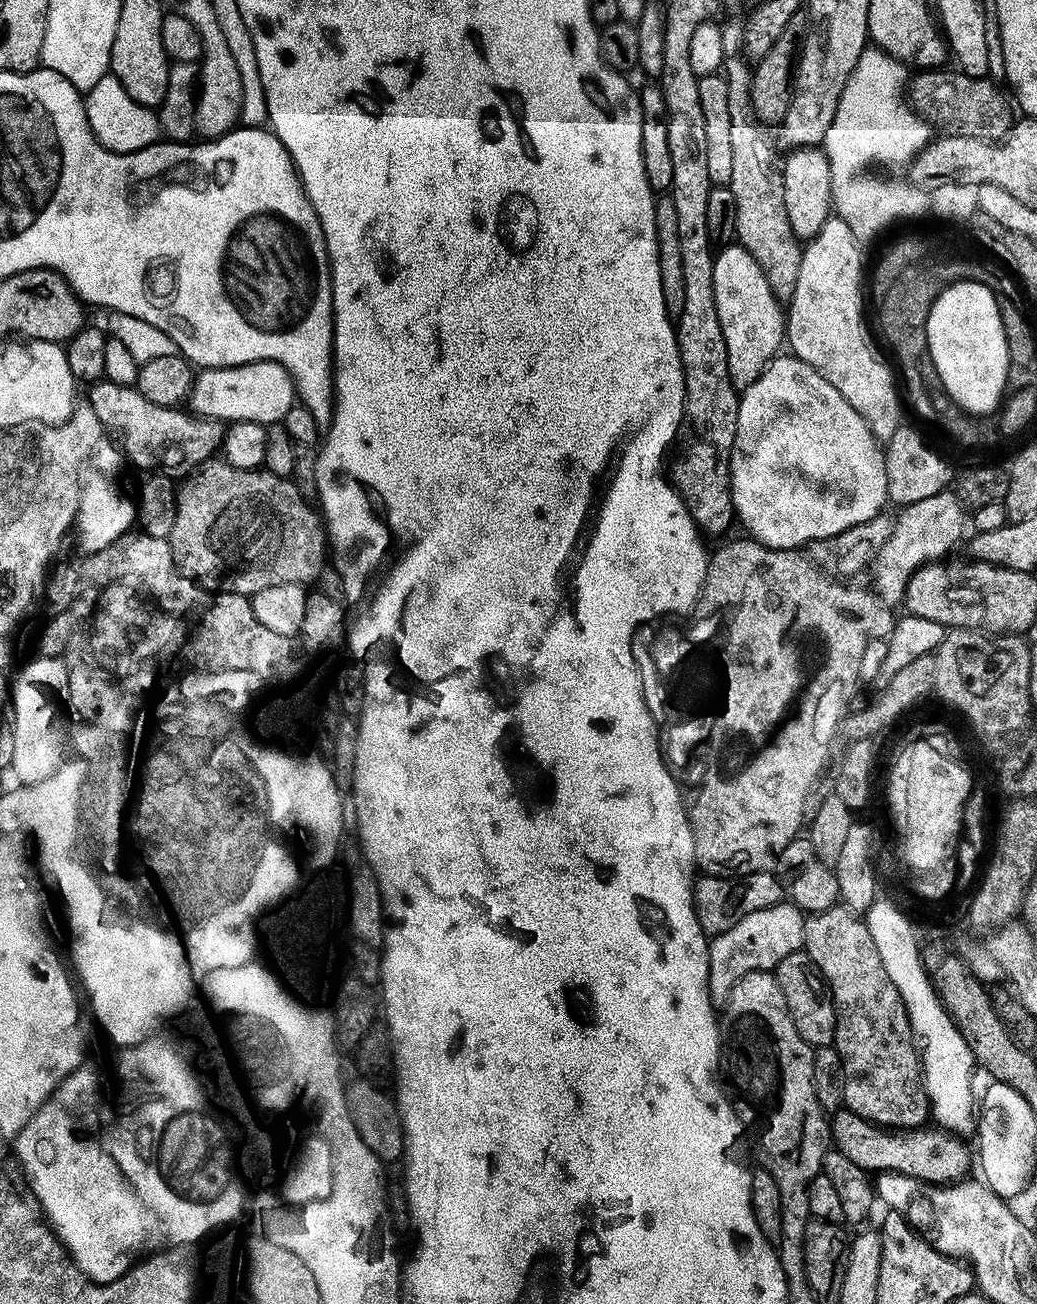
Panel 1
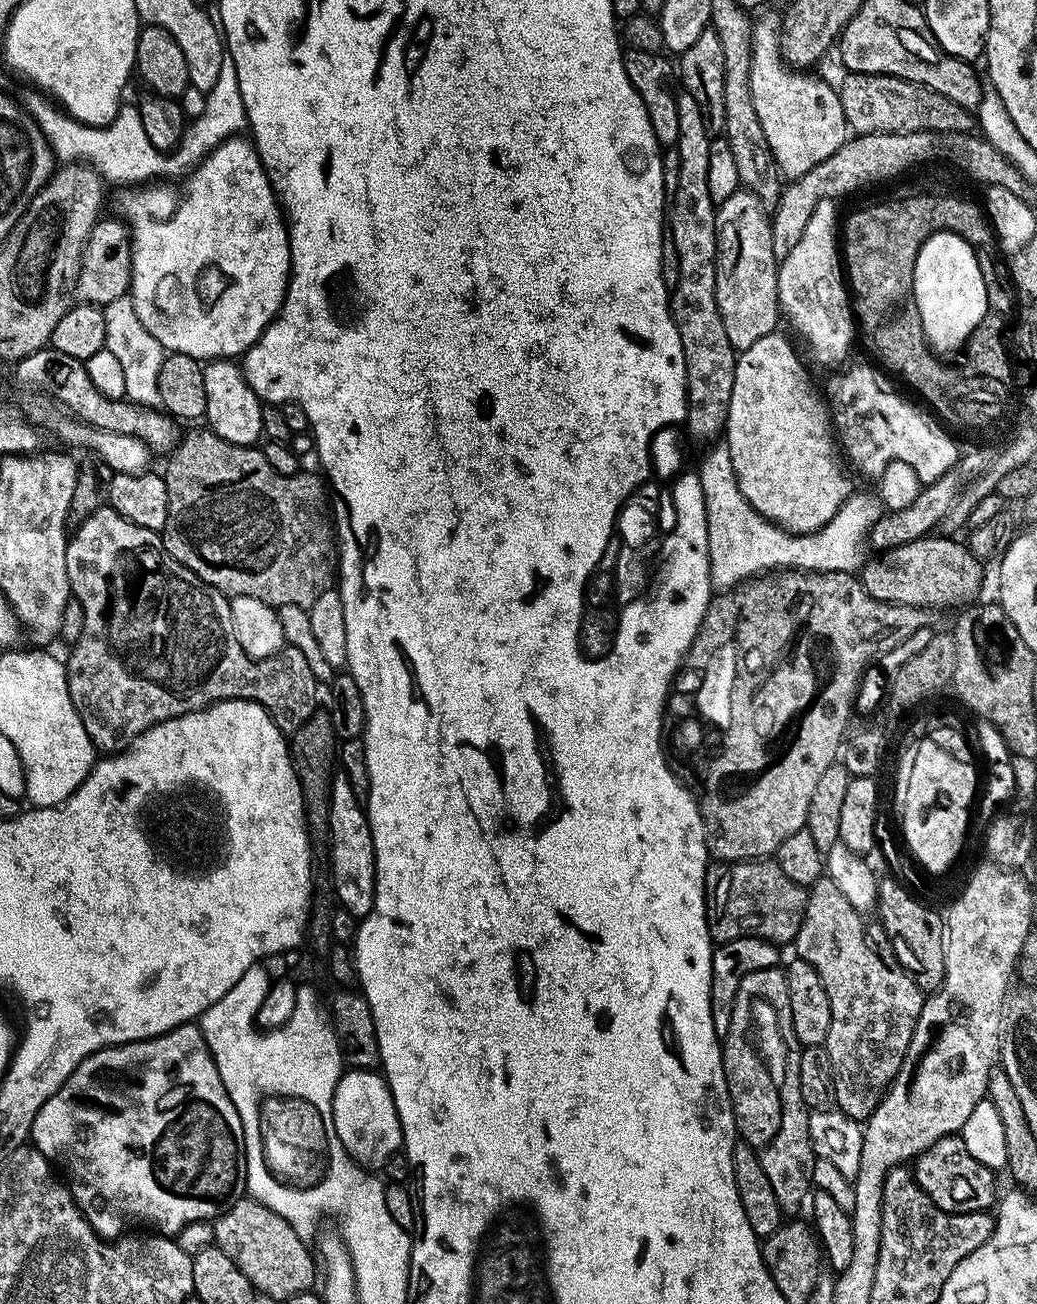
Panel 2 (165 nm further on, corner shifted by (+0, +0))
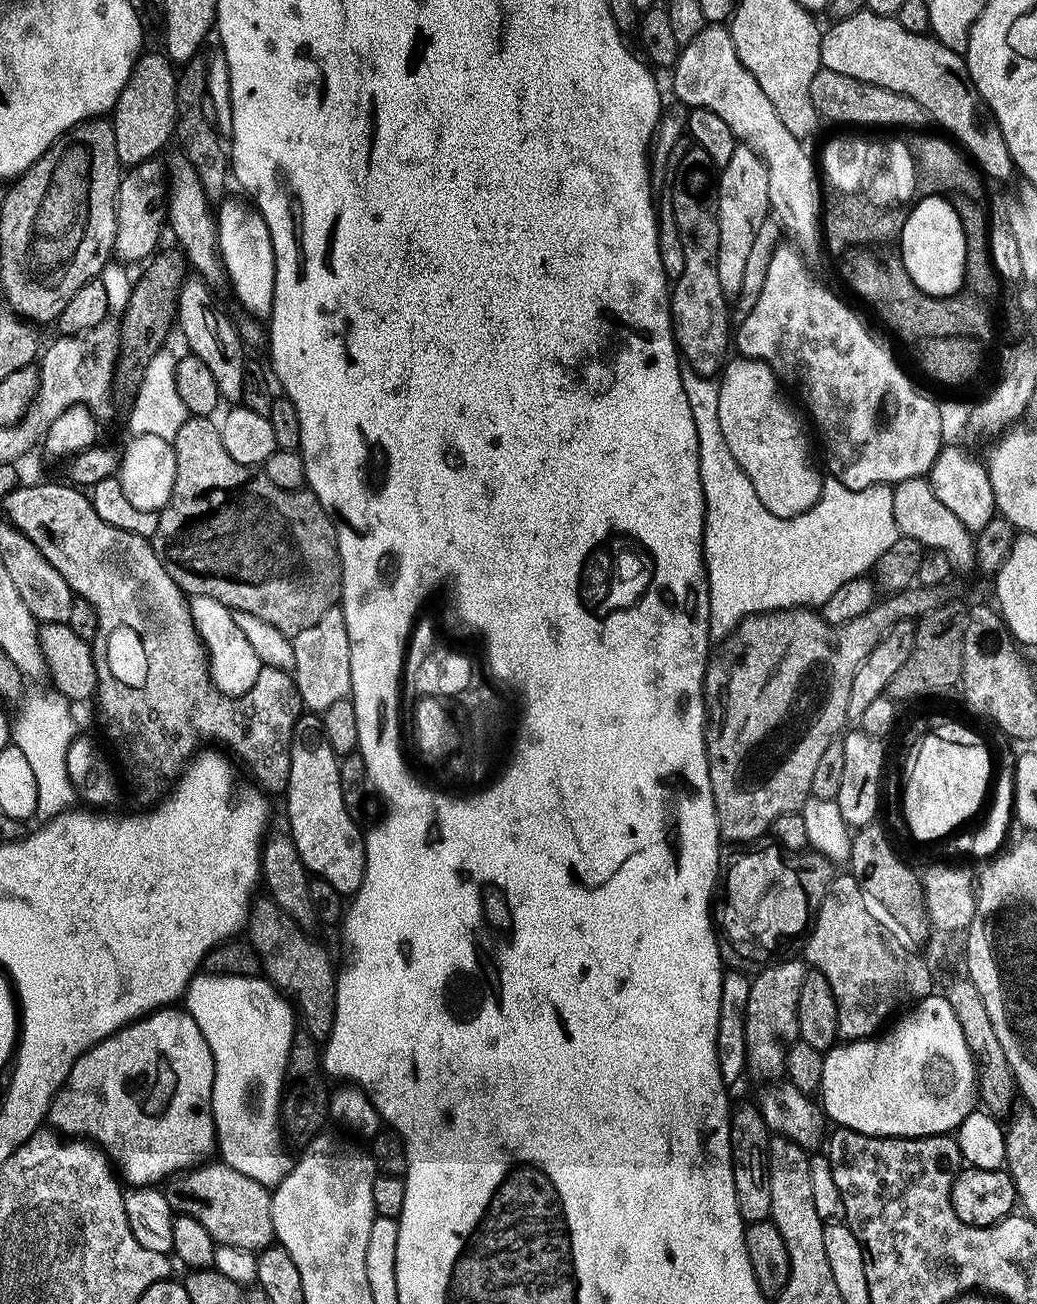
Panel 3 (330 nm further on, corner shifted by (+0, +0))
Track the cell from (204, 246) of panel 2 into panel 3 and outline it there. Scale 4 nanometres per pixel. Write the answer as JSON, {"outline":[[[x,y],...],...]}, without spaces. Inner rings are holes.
{"outline":[[[248,206],[236,213],[228,208],[218,212],[218,247],[227,279],[230,284],[232,280],[237,298],[252,311],[249,313],[271,313],[272,295],[276,285],[276,259],[272,253],[272,239],[266,222],[255,207]]]}

